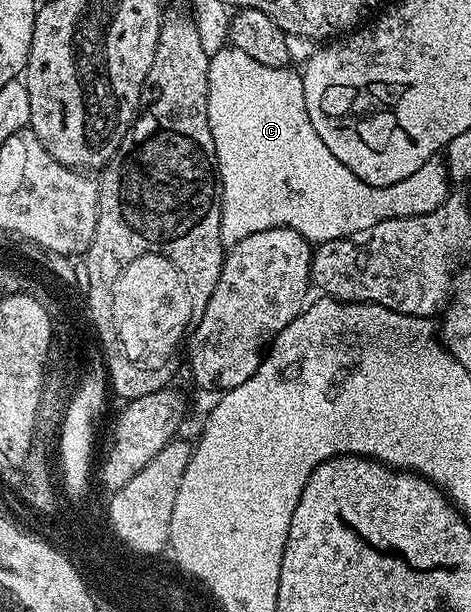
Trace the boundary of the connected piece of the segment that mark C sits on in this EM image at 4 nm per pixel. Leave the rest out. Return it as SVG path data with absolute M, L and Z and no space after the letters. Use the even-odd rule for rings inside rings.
M230 46L211 56L206 110L220 180L224 247L231 247L251 233L275 228L297 230L312 244L320 244L361 233L381 221L432 213L444 204L451 193L451 179L448 165L439 158L425 162L401 183L377 187L362 182L322 142L319 160L303 176L291 176L295 172L295 144L303 144L303 136L295 140L295 124L313 126L305 107L302 75L292 70L289 66L264 66L245 51ZM227 168L235 168L239 176L271 180L275 204L259 204L255 192L243 192L243 200L239 200L235 196L235 172L227 172Z

